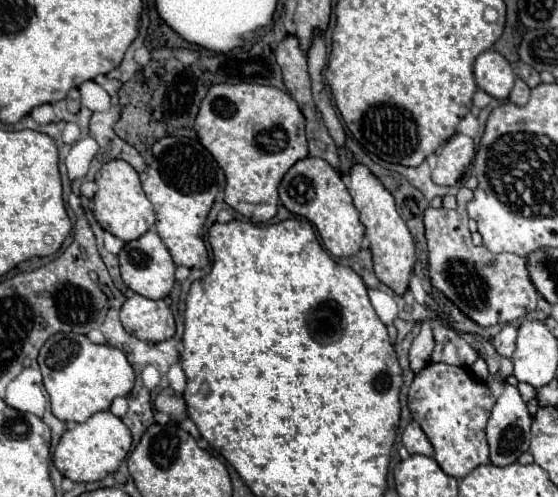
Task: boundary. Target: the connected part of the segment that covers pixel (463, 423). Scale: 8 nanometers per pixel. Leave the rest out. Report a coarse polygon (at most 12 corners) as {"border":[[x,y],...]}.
{"border":[[429,363],[409,389],[437,465],[463,479],[489,463],[489,387]]}

